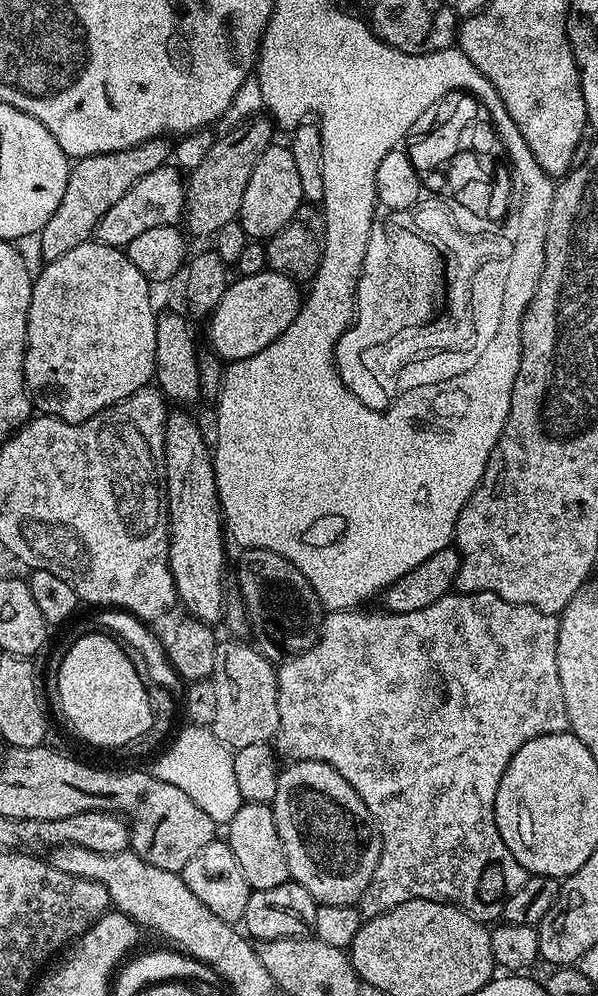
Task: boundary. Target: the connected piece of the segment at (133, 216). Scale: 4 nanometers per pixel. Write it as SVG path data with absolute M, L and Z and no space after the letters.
M165 166L146 174L146 178L138 178L106 214L102 214L102 222L98 222L94 236L101 244L127 249L138 234L151 230L153 226L179 225L184 215L184 193L186 180L181 169L176 166Z

